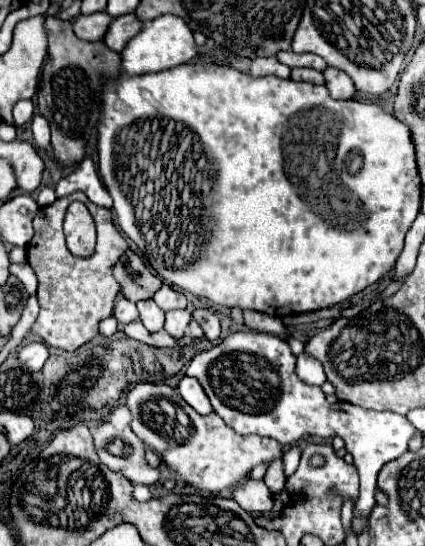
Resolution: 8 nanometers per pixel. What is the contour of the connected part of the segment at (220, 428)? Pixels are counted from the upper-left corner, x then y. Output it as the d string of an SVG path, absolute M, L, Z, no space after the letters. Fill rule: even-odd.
M141 383L135 385L127 391L125 395L125 405L129 407L133 421L131 421L131 429L135 431L135 435L139 435L139 439L153 449L161 461L183 481L189 483L201 491L209 491L209 493L217 493L223 489L231 489L235 485L239 485L241 481L247 479L247 475L251 473L253 467L257 465L271 465L275 459L283 457L283 447L279 445L279 441L267 439L267 437L243 437L237 435L233 429L229 429L225 425L225 421L221 421L221 417L217 417L217 413L211 415L199 415L191 405L187 405L181 395L169 387L167 383L161 385L153 385L153 383ZM149 399L169 399L175 401L177 405L181 405L181 409L189 415L191 419L191 435L187 441L177 443L173 437L153 437L153 429L147 421L143 421L141 415L141 405Z

